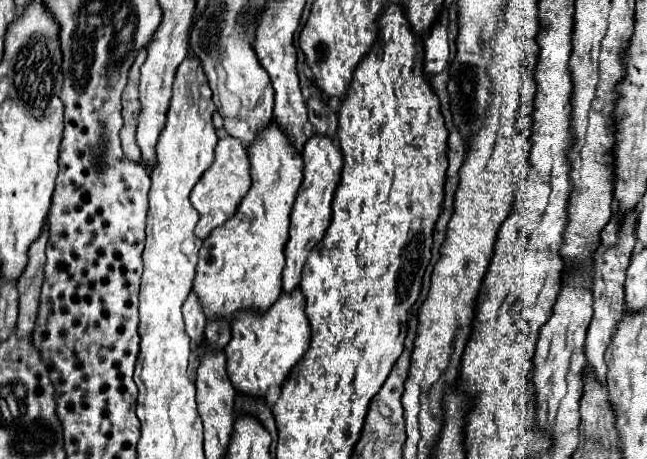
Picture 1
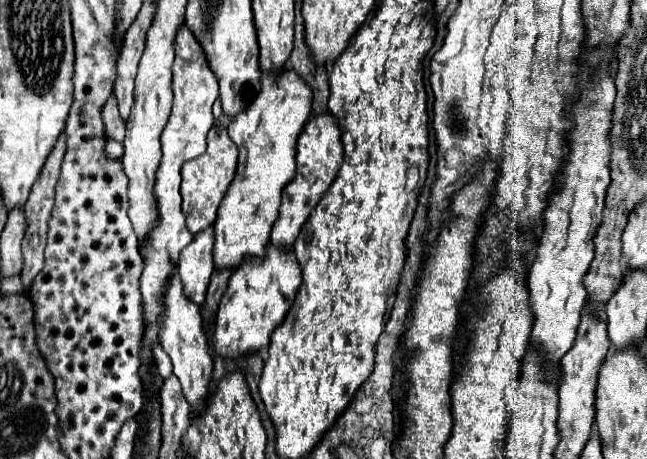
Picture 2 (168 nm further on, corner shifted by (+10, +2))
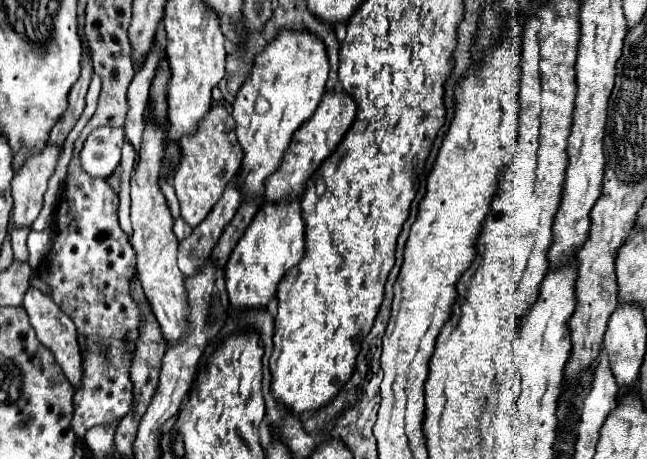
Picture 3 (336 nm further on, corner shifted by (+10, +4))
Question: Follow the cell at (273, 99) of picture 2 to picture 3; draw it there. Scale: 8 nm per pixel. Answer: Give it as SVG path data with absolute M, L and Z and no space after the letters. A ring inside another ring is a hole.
M281 29L265 49L255 55L251 73L233 103L237 139L245 151L243 163L249 167L249 175L245 175L245 195L249 195L249 191L265 193L265 175L271 175L277 163L281 163L281 155L293 131L315 113L325 93L327 77L327 47L323 39L311 31Z

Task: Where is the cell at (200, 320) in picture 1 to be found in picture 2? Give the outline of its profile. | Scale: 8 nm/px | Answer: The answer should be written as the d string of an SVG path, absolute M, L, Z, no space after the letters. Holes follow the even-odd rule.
M213 227L195 235L195 239L181 251L179 277L183 293L189 301L202 305L206 299L207 285L213 275Z

